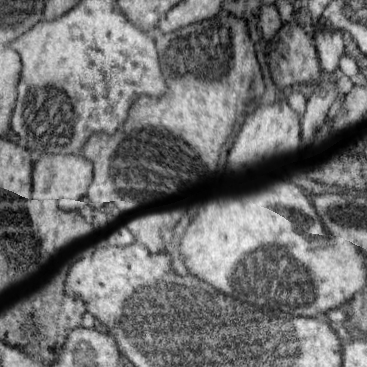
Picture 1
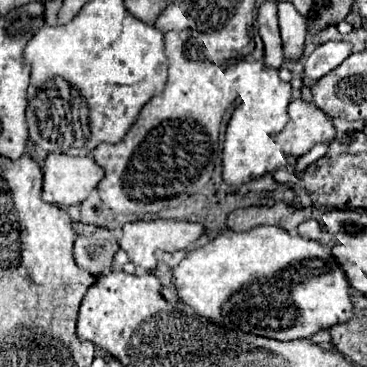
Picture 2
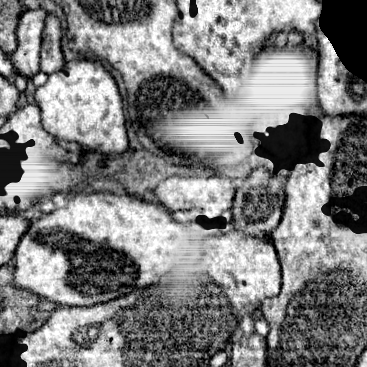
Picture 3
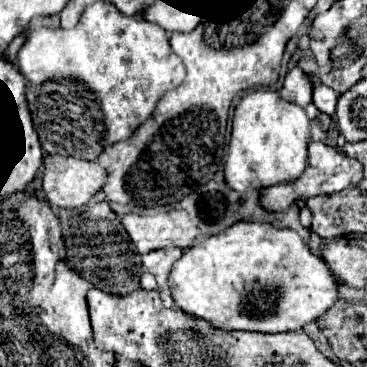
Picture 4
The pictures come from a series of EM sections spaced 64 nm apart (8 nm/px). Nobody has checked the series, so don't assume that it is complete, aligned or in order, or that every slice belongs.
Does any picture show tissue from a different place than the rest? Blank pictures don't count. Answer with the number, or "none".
none

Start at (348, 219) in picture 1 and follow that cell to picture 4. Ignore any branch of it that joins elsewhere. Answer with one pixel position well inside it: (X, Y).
(361, 264)

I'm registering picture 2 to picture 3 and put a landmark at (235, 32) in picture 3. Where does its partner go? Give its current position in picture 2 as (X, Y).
(104, 75)

